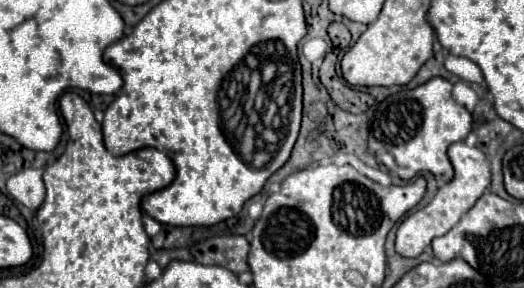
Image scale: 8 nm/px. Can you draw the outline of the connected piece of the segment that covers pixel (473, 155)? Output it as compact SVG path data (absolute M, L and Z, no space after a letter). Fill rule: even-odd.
M456 142L448 148L448 158L454 166L454 178L436 192L434 200L428 206L410 214L396 230L396 252L400 256L406 256L406 258L420 256L424 252L424 248L432 242L432 238L444 236L452 226L456 226L458 220L476 204L476 200L490 186L490 164L480 148L466 146L464 142Z

